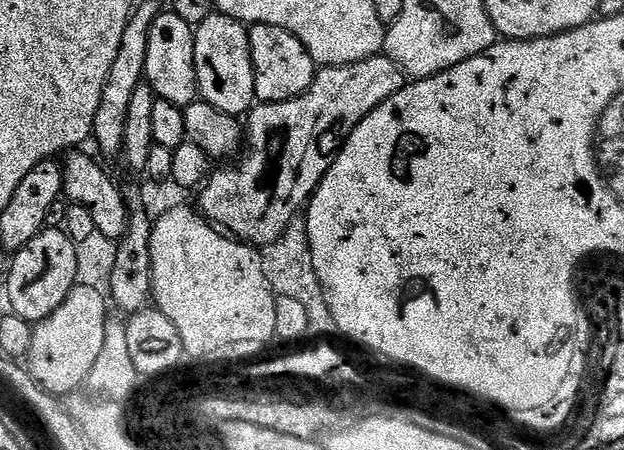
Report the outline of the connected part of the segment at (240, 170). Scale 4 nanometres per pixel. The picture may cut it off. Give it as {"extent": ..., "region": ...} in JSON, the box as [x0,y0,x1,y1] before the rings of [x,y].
{"extent":[199,55,407,247],"region":[[[384,55],[368,57],[350,65],[330,65],[317,70],[317,78],[303,95],[286,101],[266,101],[258,104],[248,114],[244,126],[243,152],[238,165],[230,169],[210,172],[199,190],[200,212],[206,221],[220,227],[226,234],[240,239],[254,247],[275,243],[288,225],[308,206],[309,198],[319,187],[323,175],[331,167],[345,140],[391,95],[395,95],[407,83],[405,72],[391,58]]]}

